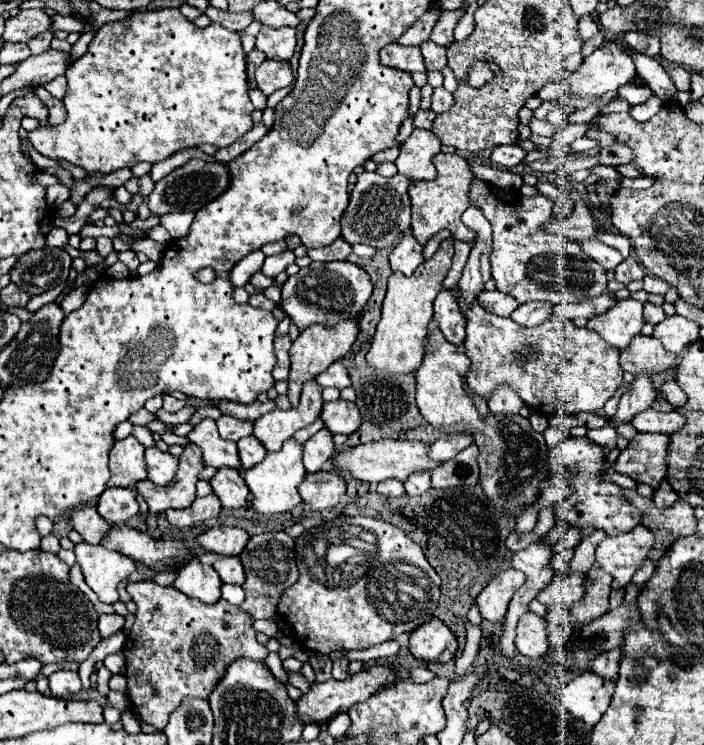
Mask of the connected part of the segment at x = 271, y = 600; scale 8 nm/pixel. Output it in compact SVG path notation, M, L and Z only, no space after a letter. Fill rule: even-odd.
M274 531L274 533L260 533L250 537L248 545L244 547L244 553L238 555L244 571L246 571L246 581L244 581L244 591L246 591L246 601L240 605L252 619L270 619L278 617L276 613L276 603L278 597L286 587L298 581L298 567L294 559L294 539L284 533L284 531Z

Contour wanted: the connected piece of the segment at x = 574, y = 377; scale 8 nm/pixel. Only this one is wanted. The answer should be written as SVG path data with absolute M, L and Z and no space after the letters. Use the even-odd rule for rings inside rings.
M478 303L466 313L468 325L466 325L466 355L470 357L472 365L468 371L468 387L472 393L476 393L482 399L490 399L498 387L508 385L518 397L530 407L530 411L544 415L546 419L560 415L560 413L594 413L618 391L622 385L622 367L620 367L620 351L612 345L608 345L598 333L592 333L586 327L576 327L570 319L562 319L558 315L548 317L538 327L520 327L512 319L504 319L498 315L488 313Z

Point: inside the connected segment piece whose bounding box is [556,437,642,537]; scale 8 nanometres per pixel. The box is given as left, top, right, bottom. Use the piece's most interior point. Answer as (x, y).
(594, 505)

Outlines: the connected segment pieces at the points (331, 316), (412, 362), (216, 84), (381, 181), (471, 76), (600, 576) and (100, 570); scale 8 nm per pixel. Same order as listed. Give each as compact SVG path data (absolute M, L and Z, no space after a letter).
M350 261L312 263L300 269L296 275L288 277L288 281L282 285L282 299L278 305L298 327L298 331L304 331L316 323L322 323L324 327L334 327L340 321L360 319L360 313L370 295L372 283L362 267Z
M452 239L440 243L438 251L432 259L424 261L410 277L402 273L392 273L388 279L388 293L382 305L382 317L378 321L374 341L366 355L366 361L372 369L392 375L406 375L414 373L424 359L424 339L428 337L428 323L432 321L432 303L442 289L442 281L452 263L454 245Z
M158 9L134 13L126 21L106 23L98 29L88 45L88 51L66 71L68 91L64 105L68 111L66 123L58 127L42 125L28 133L32 145L50 159L66 159L86 173L110 173L120 167L130 167L140 161L156 163L186 147L210 143L228 147L252 127L252 103L246 83L246 55L240 45L240 35L210 23L200 29L188 21L180 9Z
M364 171L358 175L358 183L350 193L350 205L342 217L342 239L350 245L364 243L376 249L396 245L404 231L410 229L410 197L408 197L410 181L396 173L390 179L380 177L378 173Z
M476 61L476 65L472 65L472 69L468 71L468 83L472 87L482 87L488 81L492 81L494 73L490 71L488 65L484 65L484 61Z
M602 569L590 571L586 581L586 595L570 609L572 617L578 623L604 617L604 613L608 611L610 591L612 591L612 577Z
M84 541L74 547L74 553L84 581L98 595L98 599L102 603L118 601L116 587L120 581L128 579L132 571L136 571L134 561L102 545L90 545Z

